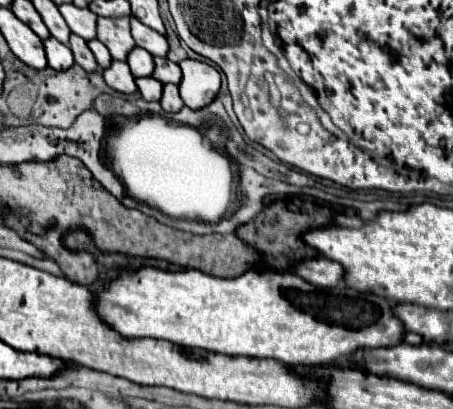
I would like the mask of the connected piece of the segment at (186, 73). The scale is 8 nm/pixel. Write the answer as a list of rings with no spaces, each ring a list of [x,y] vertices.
[[[184,59],[180,69],[182,81],[178,89],[184,105],[194,111],[210,105],[220,89],[220,73],[212,65],[194,59]]]

